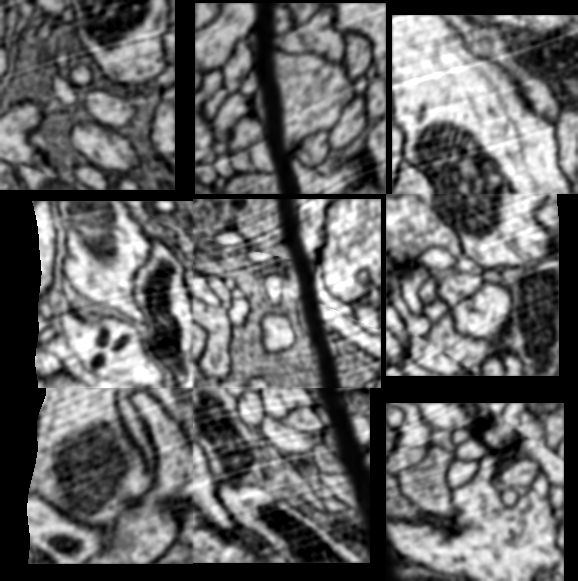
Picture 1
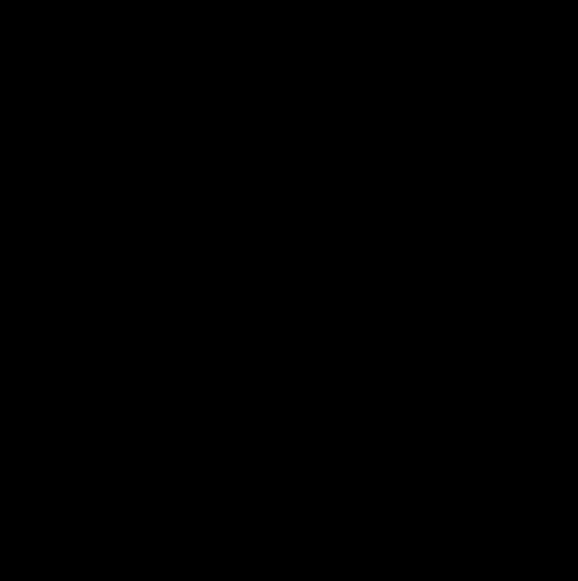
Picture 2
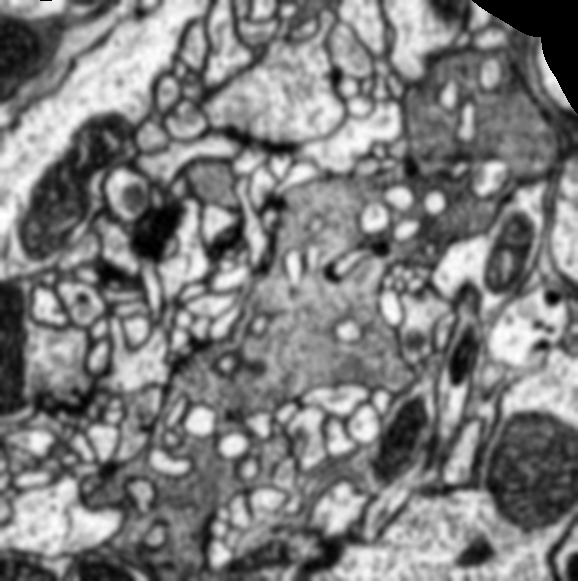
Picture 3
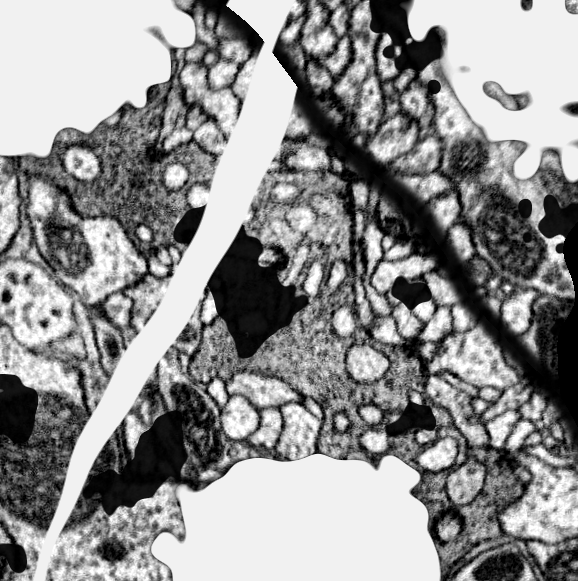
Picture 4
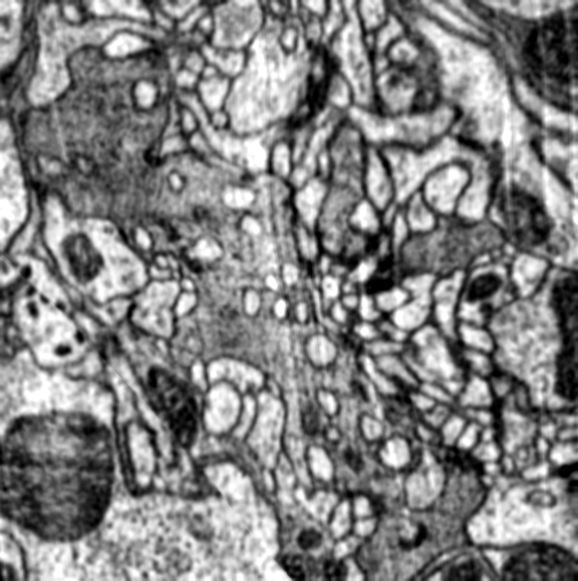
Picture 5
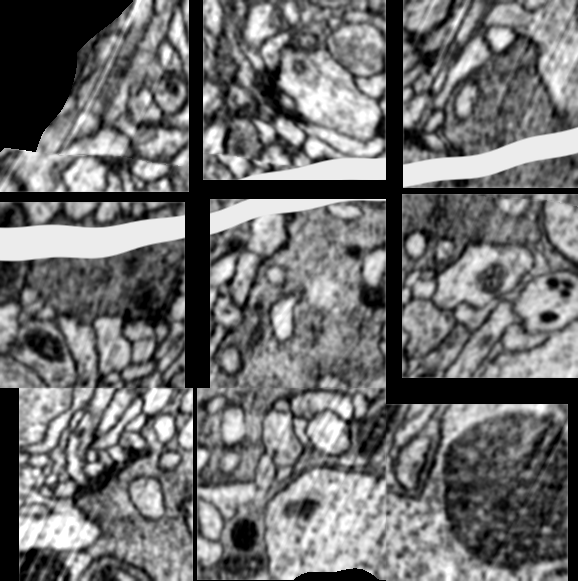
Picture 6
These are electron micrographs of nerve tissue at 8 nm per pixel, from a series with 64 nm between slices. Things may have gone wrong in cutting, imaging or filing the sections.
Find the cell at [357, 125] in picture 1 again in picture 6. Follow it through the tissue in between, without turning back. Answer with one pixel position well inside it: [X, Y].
[171, 93]

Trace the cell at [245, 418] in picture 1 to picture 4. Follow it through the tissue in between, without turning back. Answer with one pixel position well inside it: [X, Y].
[240, 419]

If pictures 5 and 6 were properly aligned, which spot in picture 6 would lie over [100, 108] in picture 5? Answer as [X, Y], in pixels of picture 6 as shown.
[511, 103]

